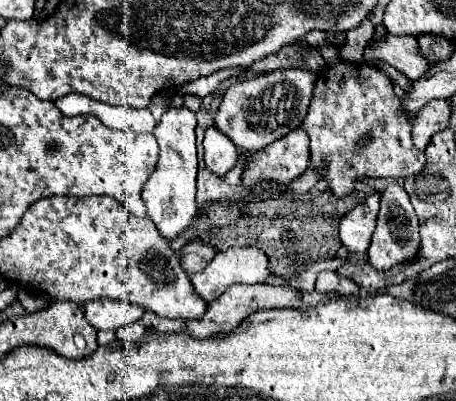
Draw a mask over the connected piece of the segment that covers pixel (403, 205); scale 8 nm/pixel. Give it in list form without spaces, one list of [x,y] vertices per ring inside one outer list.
[[[388,184],[388,188],[382,192],[382,206],[380,206],[380,216],[378,224],[372,236],[372,244],[368,248],[370,264],[376,270],[390,270],[396,264],[402,262],[412,262],[418,256],[418,216],[410,204],[410,198],[406,190],[400,184]]]

